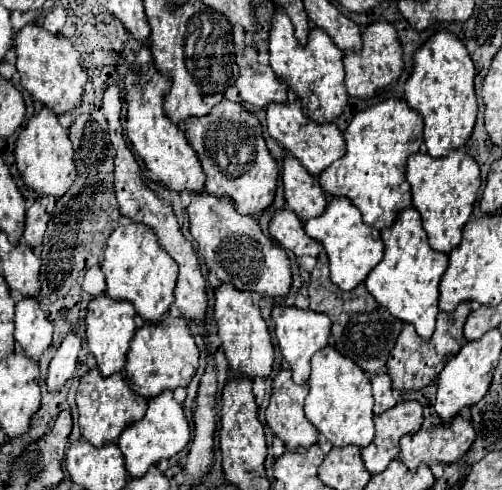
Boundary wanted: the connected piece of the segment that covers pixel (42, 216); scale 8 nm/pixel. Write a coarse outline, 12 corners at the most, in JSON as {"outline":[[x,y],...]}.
{"outline":[[46,199],[26,211],[24,243],[38,247],[46,231]]}

